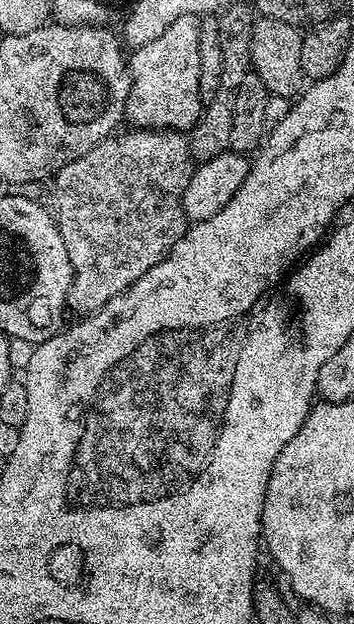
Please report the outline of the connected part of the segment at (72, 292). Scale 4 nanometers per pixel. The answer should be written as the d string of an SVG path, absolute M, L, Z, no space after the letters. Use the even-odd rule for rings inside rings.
M174 130L130 131L108 136L93 146L89 154L81 154L81 158L69 162L69 166L53 177L53 212L75 271L67 295L67 308L80 312L78 315L83 318L105 306L105 302L117 298L117 294L133 286L137 278L153 270L153 266L167 256L167 251L187 233L189 227L189 219L181 205L197 164L191 154L188 137Z

